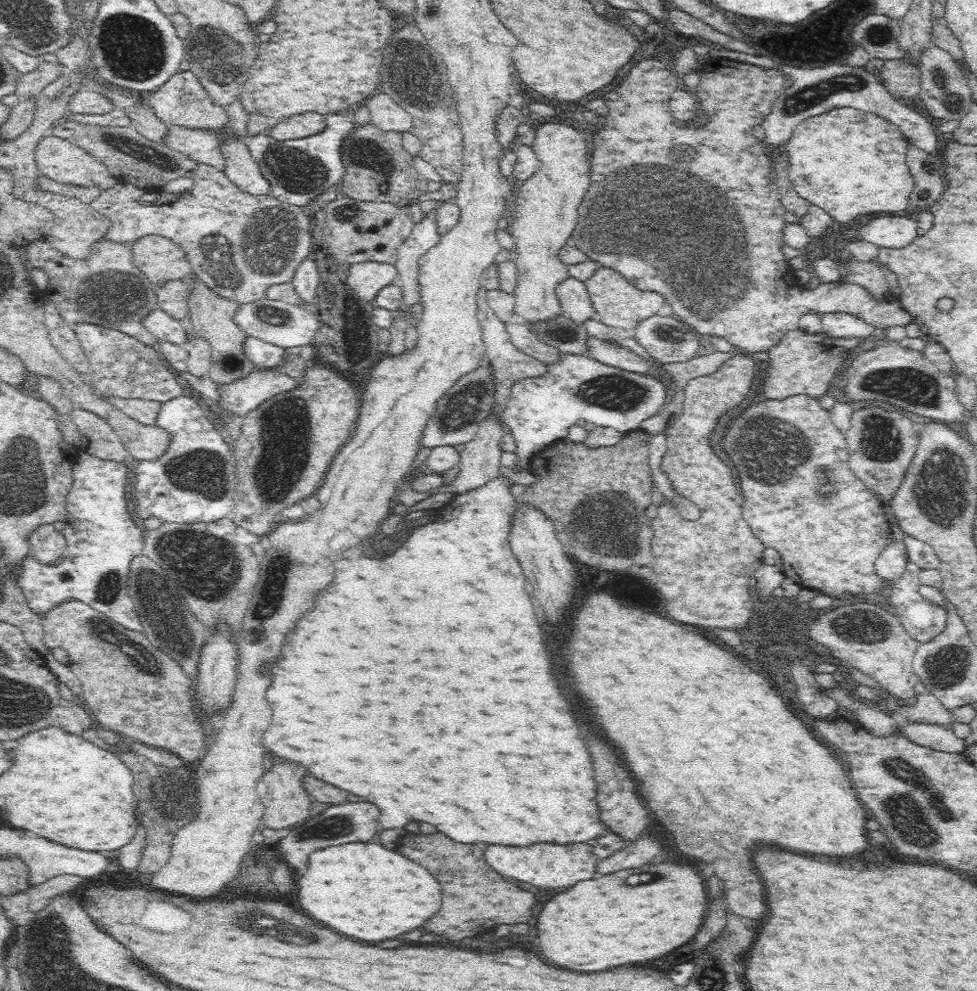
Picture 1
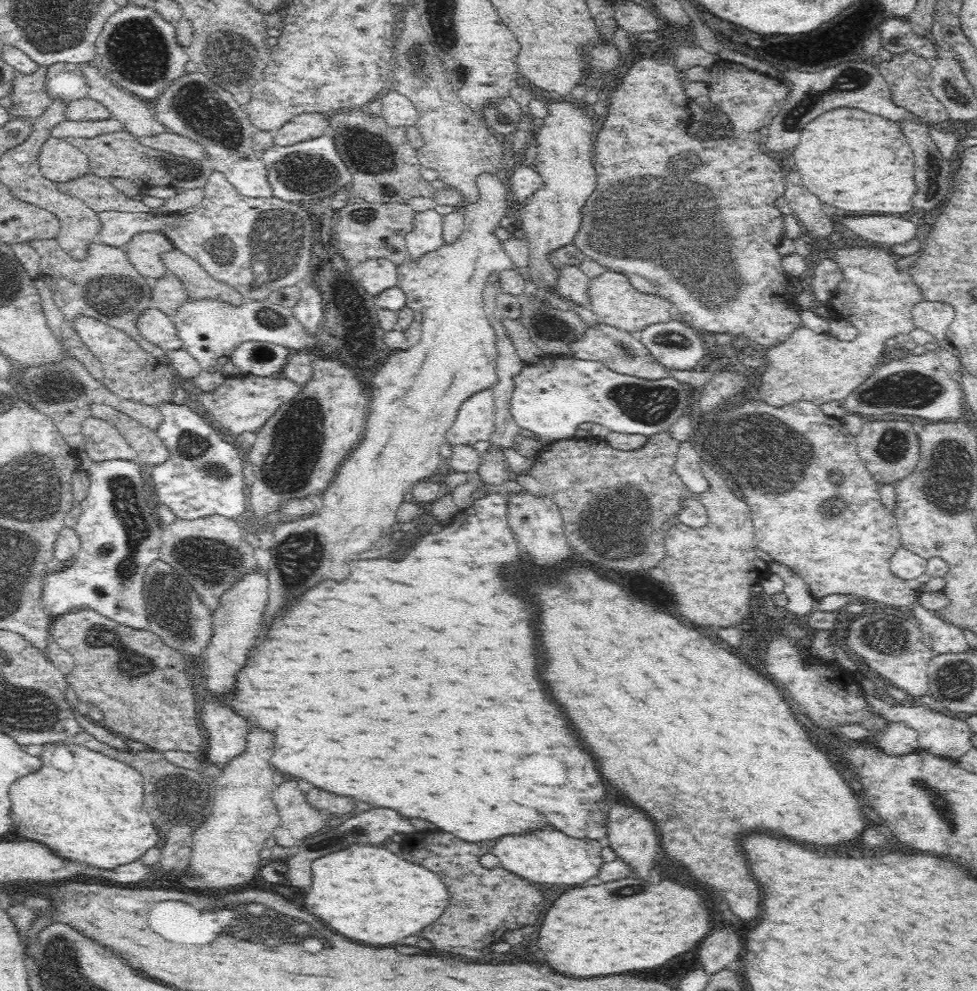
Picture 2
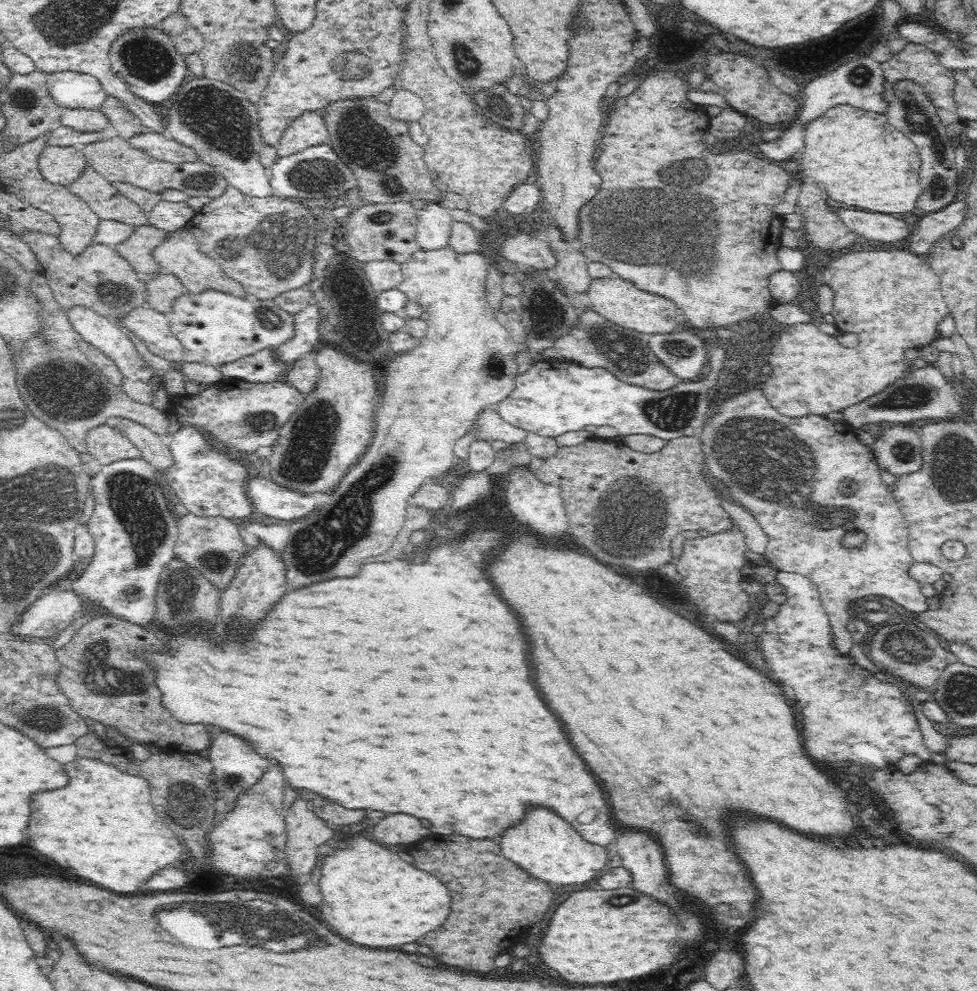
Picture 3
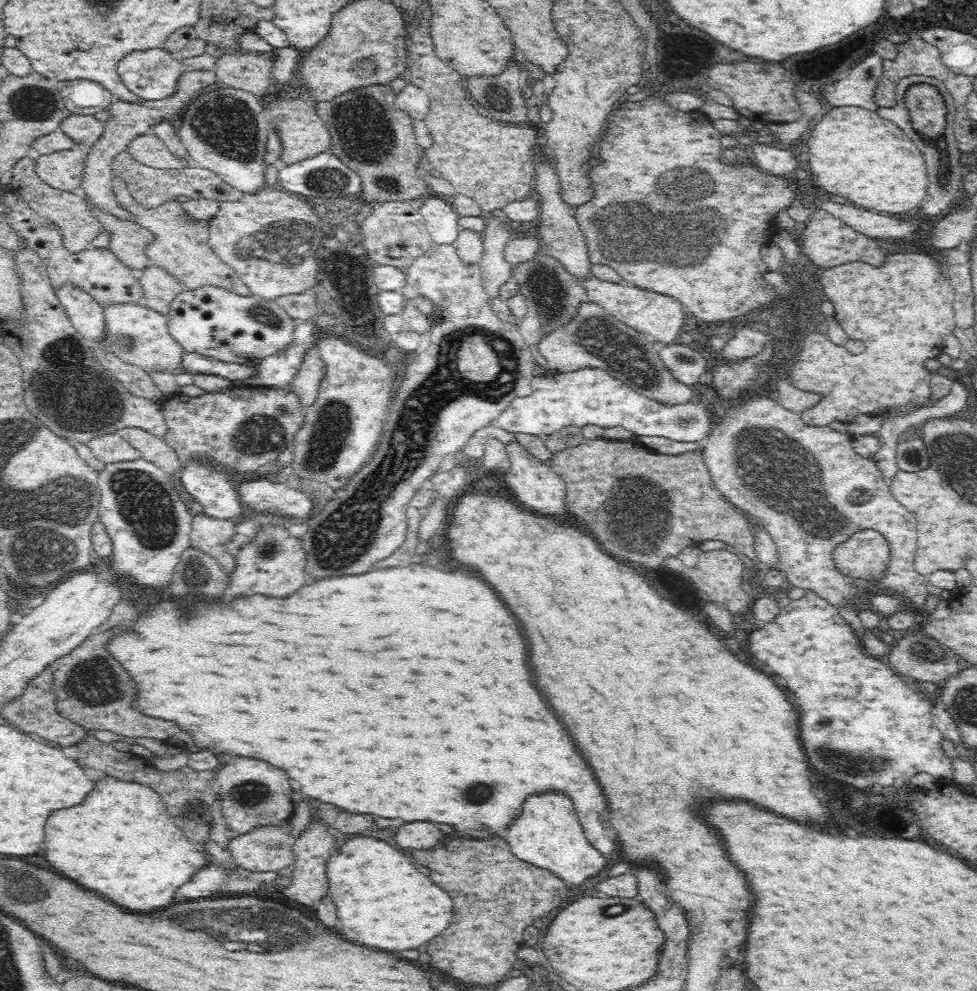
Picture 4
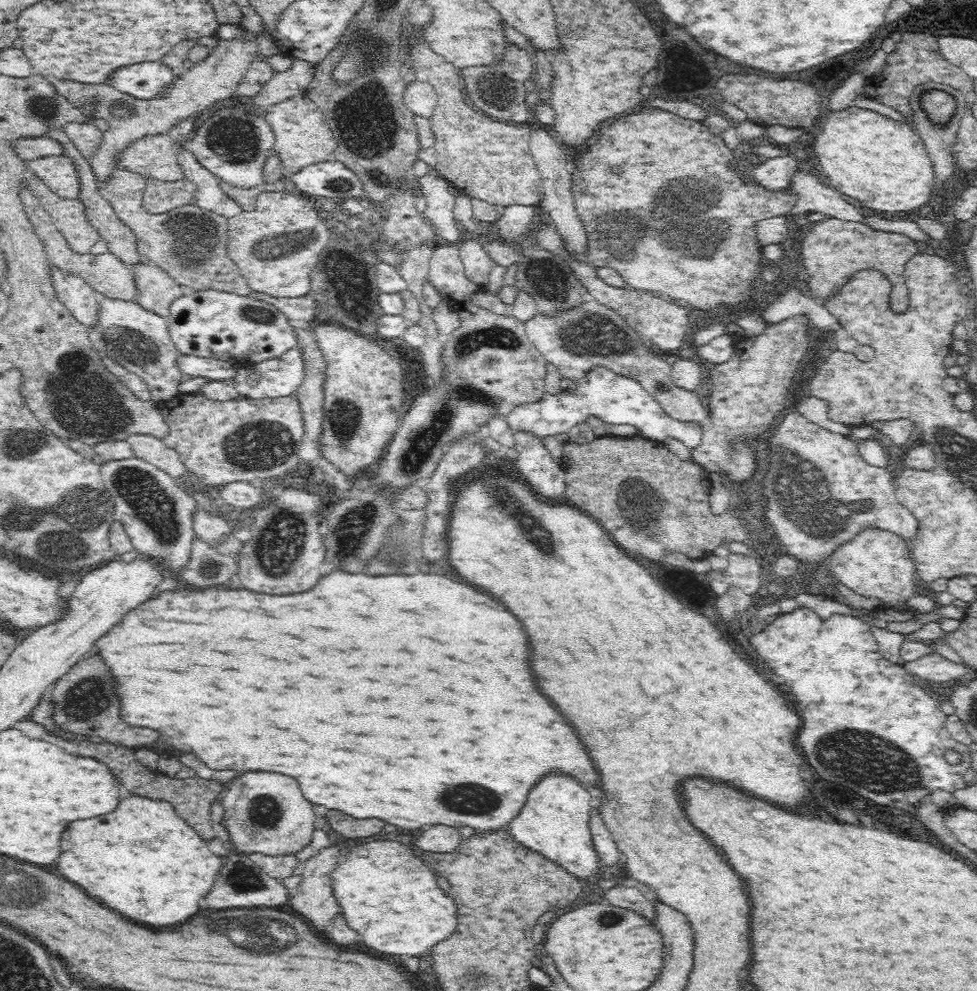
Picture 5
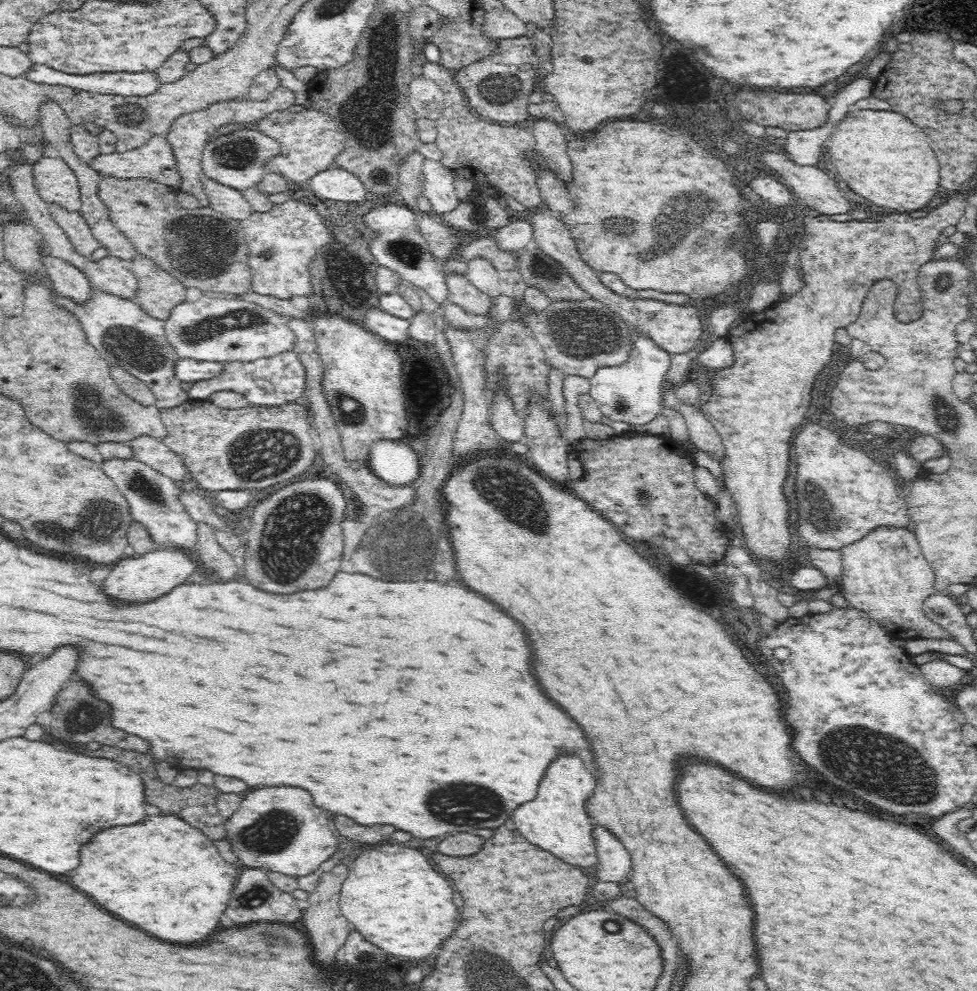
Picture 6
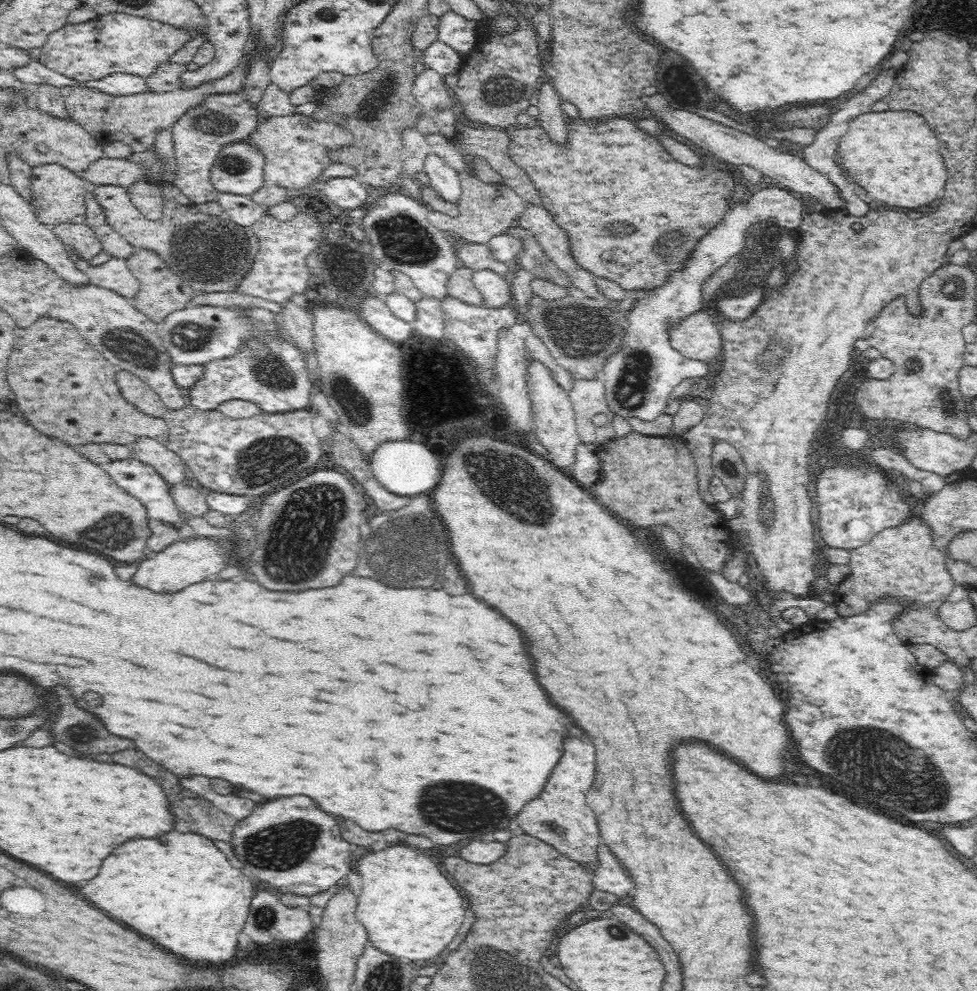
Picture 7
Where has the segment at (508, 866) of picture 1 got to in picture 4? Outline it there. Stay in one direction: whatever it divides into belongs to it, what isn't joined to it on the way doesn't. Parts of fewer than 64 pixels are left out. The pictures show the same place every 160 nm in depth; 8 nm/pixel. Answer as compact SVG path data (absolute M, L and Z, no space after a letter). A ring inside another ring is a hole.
M540 794L528 798L528 802L524 802L524 812L520 814L520 818L512 822L512 826L502 836L506 836L514 858L550 870L568 884L582 884L587 878L592 878L600 870L604 870L608 858L585 837L568 798L558 794Z

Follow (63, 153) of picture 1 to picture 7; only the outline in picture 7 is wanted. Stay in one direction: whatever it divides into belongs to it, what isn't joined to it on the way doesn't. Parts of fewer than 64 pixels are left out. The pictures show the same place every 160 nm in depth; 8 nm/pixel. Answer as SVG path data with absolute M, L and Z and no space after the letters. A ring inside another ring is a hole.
M44 163L33 167L32 184L32 206L36 209L38 220L47 226L56 223L76 222L85 223L85 194L88 187L78 172L74 172L58 163Z

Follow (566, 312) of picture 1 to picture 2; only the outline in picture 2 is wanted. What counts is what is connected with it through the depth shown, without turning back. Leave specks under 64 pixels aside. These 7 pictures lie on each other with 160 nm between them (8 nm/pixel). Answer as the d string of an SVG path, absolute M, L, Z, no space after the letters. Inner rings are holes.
M564 266L559 269L557 294L563 301L570 302L573 306L590 308L588 294L590 279L579 269L578 266Z

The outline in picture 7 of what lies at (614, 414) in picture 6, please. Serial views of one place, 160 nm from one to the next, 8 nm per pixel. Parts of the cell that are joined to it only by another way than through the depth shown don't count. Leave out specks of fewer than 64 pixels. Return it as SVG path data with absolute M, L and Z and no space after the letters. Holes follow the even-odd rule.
M763 185L756 188L747 199L732 195L732 208L725 215L724 222L713 228L692 250L686 268L672 274L668 283L652 290L638 290L633 293L637 303L626 313L624 342L619 351L608 358L603 366L602 381L605 388L607 407L622 418L640 418L652 422L665 413L670 393L686 378L697 382L706 377L714 366L706 361L689 359L674 350L668 342L668 322L679 321L687 314L704 310L706 303L702 297L702 284L718 270L730 256L752 252L748 246L748 229L761 221L774 220L780 227L796 228L805 215L804 202L796 199L786 188Z

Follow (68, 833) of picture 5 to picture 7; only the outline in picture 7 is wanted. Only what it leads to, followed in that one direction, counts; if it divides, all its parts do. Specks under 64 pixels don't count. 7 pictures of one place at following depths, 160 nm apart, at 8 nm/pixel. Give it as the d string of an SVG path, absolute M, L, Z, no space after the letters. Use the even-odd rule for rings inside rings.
M172 830L158 838L126 840L112 852L118 856L104 856L98 874L80 886L88 900L190 960L204 964L232 960L236 932L244 924L255 881L234 868L212 839Z

